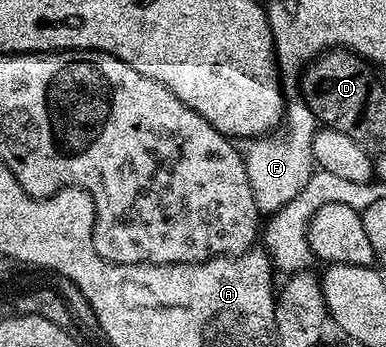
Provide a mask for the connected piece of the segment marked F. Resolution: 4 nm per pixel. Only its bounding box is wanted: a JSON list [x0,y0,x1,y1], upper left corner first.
[244,93,318,216]

